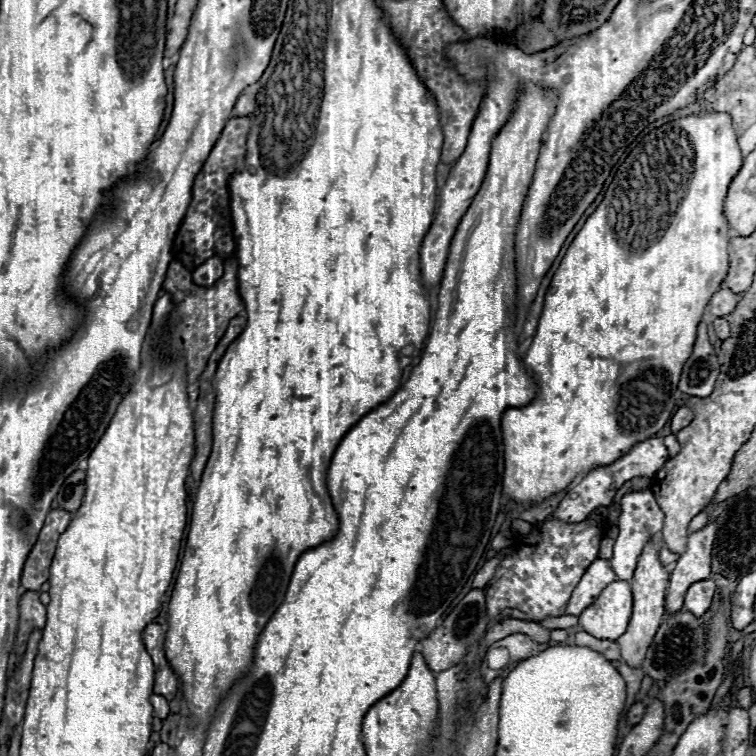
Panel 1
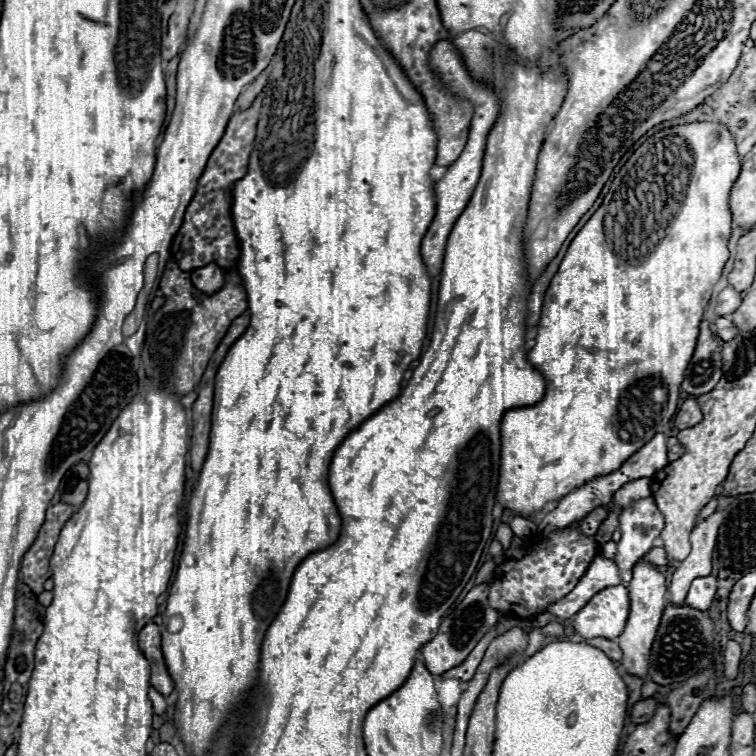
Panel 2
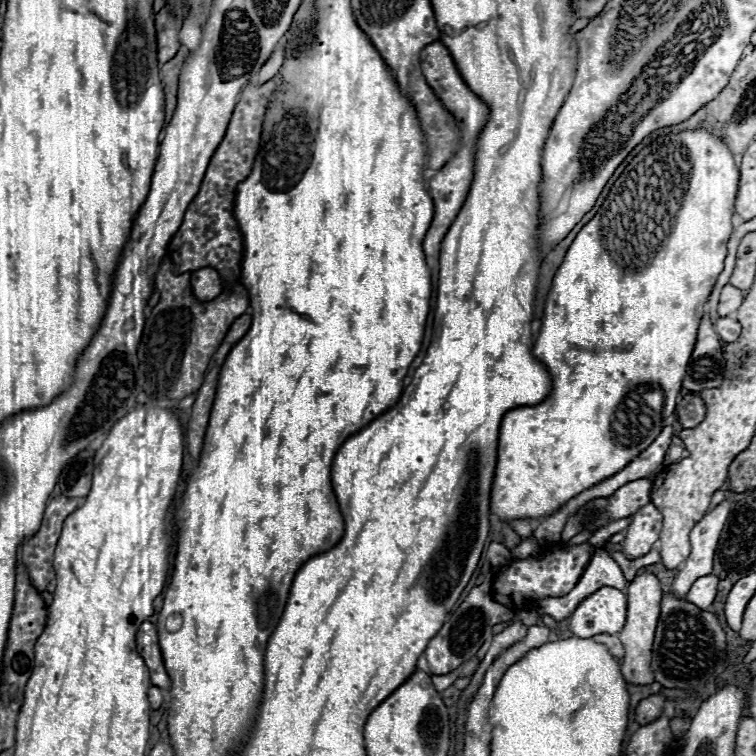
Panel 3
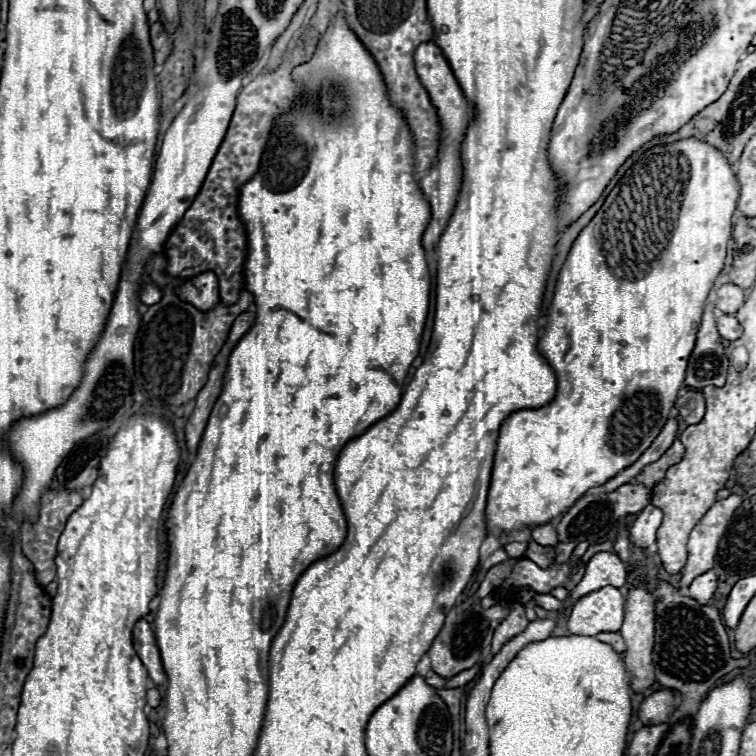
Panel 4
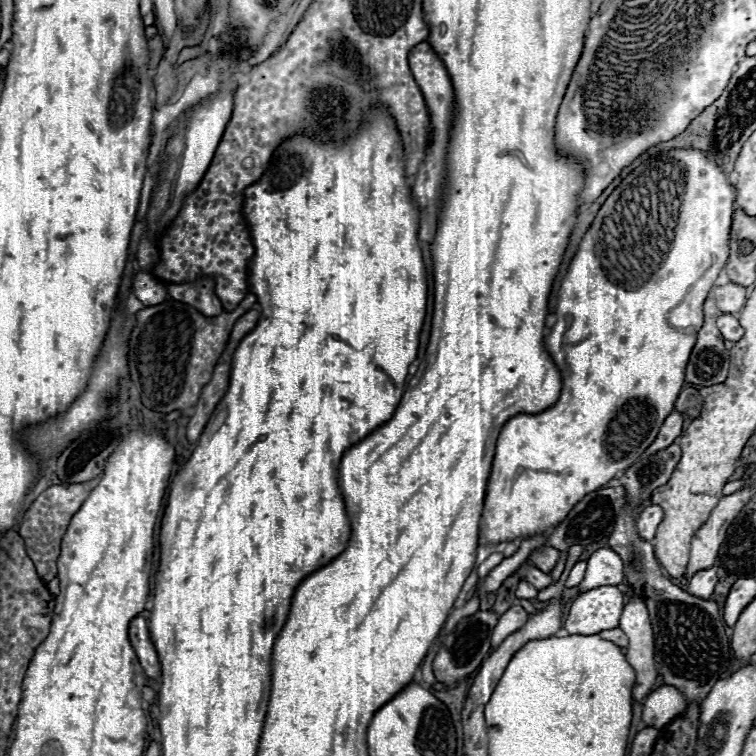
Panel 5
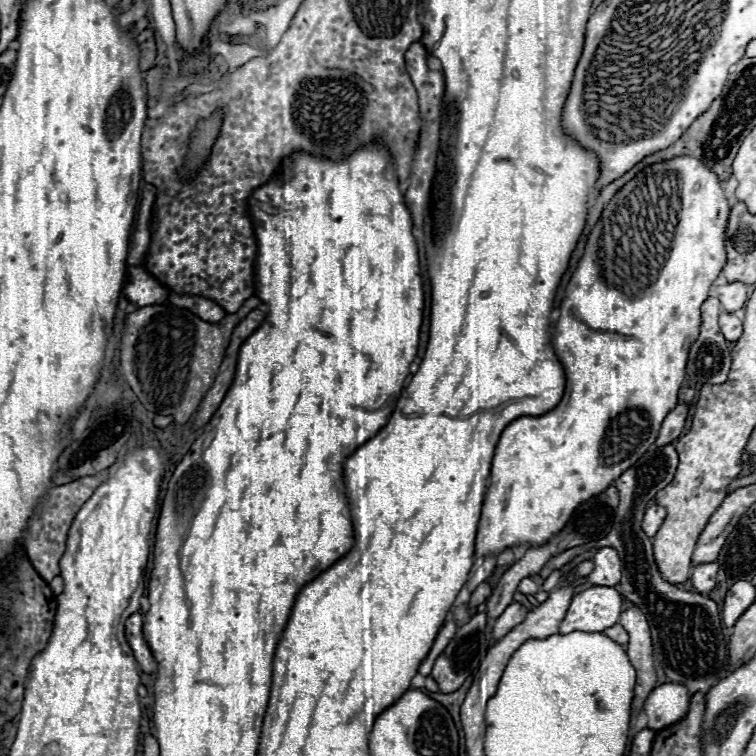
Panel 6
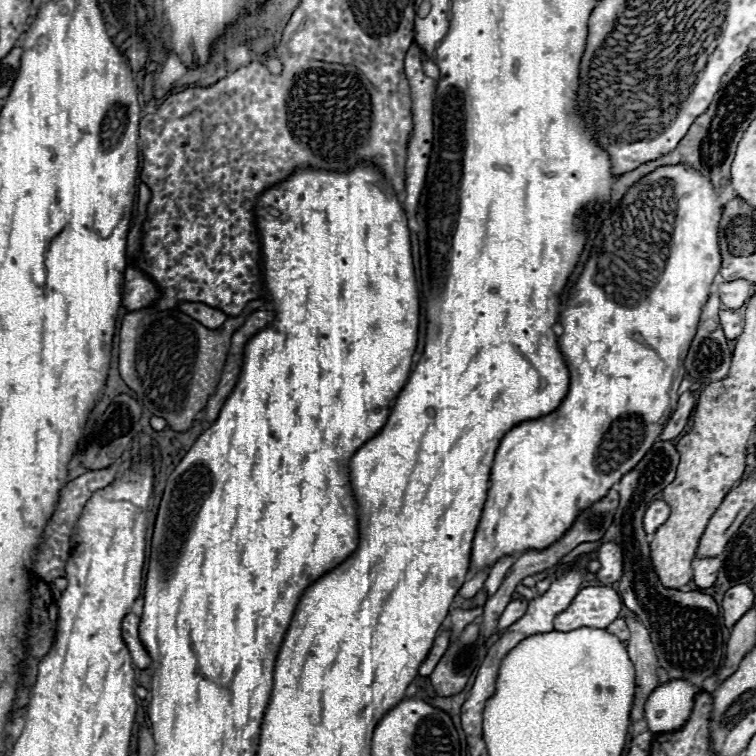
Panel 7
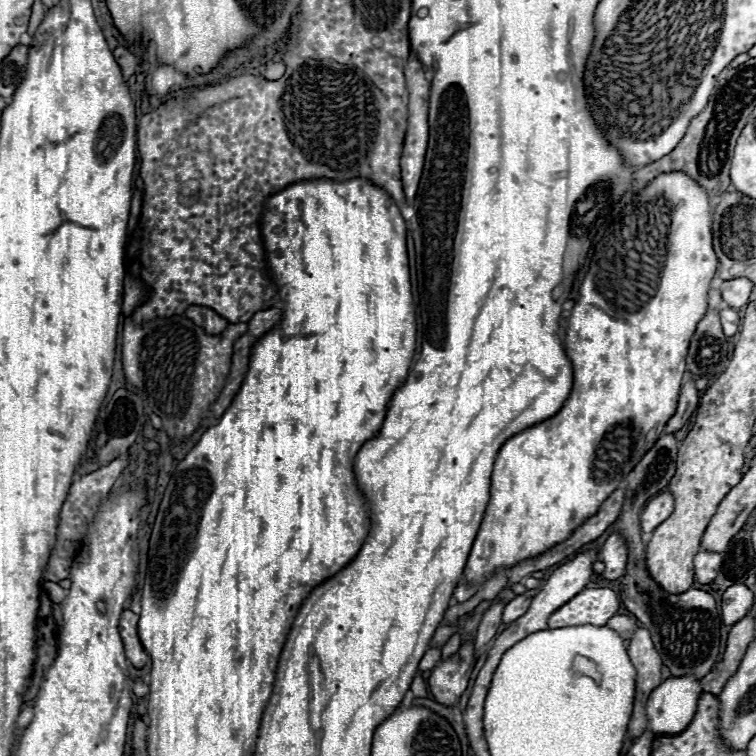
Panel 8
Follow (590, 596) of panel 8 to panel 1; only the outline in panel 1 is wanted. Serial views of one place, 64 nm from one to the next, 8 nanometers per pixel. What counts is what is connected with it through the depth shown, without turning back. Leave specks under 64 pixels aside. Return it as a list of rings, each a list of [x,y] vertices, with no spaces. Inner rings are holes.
[[[616,580],[578,616],[578,624],[594,638],[616,640],[626,632],[632,614],[630,584]]]

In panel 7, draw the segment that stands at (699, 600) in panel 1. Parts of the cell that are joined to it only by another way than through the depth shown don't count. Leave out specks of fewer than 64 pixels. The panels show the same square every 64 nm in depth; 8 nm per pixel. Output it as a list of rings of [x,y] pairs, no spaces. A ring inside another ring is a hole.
[[[694,558],[694,582],[698,588],[710,588],[716,580],[722,562],[718,558]]]

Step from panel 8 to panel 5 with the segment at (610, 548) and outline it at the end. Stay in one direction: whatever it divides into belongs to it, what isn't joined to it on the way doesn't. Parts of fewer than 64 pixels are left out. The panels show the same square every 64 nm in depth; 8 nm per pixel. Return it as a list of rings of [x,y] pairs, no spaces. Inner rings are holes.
[[[610,548],[596,550],[588,560],[586,578],[578,586],[580,592],[598,588],[598,586],[618,586],[622,582],[622,560],[620,556]]]

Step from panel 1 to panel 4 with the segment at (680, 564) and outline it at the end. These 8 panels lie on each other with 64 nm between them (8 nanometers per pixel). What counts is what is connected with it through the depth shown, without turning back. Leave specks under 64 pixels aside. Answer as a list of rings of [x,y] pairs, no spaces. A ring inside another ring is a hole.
[[[732,494],[724,500],[718,500],[706,516],[700,520],[700,524],[692,530],[690,542],[688,542],[688,562],[682,570],[680,588],[688,588],[690,582],[708,572],[714,564],[714,556],[718,552],[718,542],[734,514],[734,510],[742,504],[740,494]]]

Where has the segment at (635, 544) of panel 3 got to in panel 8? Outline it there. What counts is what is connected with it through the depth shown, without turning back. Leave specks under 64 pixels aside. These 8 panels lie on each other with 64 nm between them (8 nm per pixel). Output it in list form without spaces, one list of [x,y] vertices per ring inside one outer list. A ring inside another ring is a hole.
[[[662,492],[656,498],[652,498],[640,516],[642,532],[654,532],[656,526],[660,526],[672,514],[672,510],[674,510],[674,498],[670,492]]]

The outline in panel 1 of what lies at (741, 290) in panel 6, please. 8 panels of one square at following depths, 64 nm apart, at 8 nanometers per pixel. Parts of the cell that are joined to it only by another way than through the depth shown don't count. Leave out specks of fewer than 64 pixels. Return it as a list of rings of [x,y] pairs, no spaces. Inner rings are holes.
[[[724,288],[724,290],[718,290],[718,292],[712,296],[712,300],[710,300],[710,306],[712,306],[710,312],[712,312],[714,316],[722,318],[722,316],[734,312],[736,304],[738,304],[738,296],[736,296],[730,288]]]

